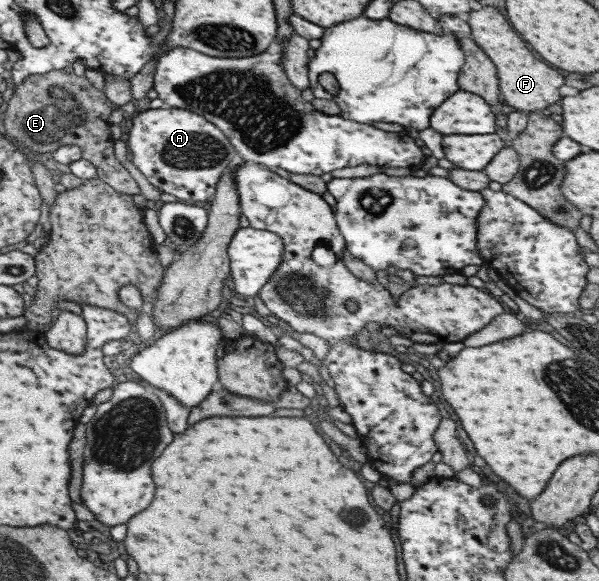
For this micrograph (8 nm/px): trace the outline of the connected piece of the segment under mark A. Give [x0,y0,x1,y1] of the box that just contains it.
[126,107,241,204]

